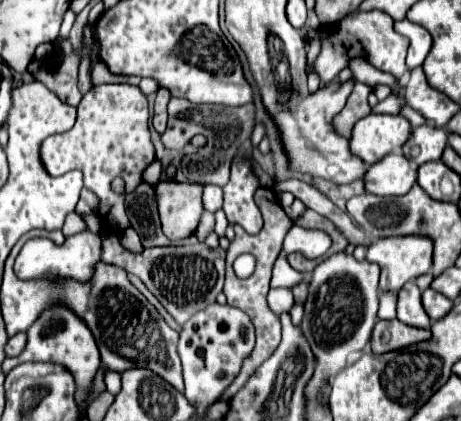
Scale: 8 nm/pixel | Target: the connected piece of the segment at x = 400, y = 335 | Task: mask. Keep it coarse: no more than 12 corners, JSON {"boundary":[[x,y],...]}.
{"boundary":[[378,321],[372,353],[388,353],[430,339],[428,329]]}

